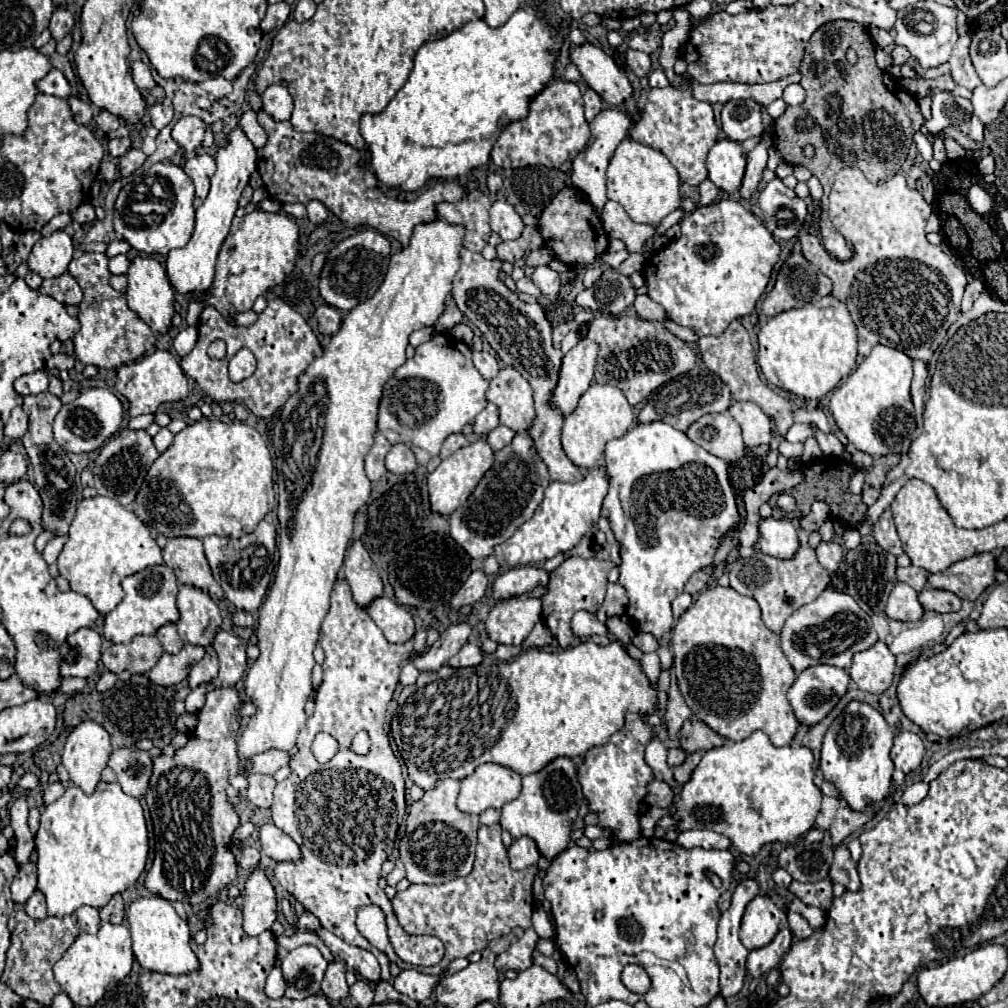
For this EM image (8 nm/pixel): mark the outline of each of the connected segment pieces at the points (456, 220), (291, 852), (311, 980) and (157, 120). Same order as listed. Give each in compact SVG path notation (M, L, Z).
M476 182L468 184L468 196L460 202L448 204L440 202L436 206L438 216L446 218L450 224L464 224L466 236L464 236L464 248L472 252L482 252L482 248L488 244L490 238L490 224L488 224L488 208L490 200L478 190Z
M272 822L260 828L260 844L262 844L262 852L276 862L288 862L288 860L298 862L300 860L298 844L288 834L284 834L280 828L276 828Z
M298 946L294 948L284 960L282 960L282 972L284 972L284 980L286 980L286 998L308 998L314 994L320 994L320 982L324 978L328 962L324 960L324 956L320 954L320 950L316 946Z
M154 104L150 108L150 120L152 120L154 128L162 130L172 120L172 106L168 106L168 104Z

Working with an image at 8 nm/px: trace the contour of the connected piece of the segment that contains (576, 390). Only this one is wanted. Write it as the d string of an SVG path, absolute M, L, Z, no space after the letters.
M582 338L564 358L558 372L558 384L552 390L552 408L564 416L572 414L580 396L590 388L594 380L598 344L590 338Z

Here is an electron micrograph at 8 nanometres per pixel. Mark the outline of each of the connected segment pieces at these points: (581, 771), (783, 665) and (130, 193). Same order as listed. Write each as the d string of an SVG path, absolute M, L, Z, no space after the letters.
M628 714L626 718L626 726L614 734L610 738L610 742L606 746L596 746L592 748L588 754L586 754L586 760L584 764L578 768L578 780L580 780L580 786L582 786L582 792L584 796L590 800L590 810L592 812L598 812L598 818L600 818L600 826L606 826L606 828L612 828L612 840L614 842L630 842L630 840L636 840L640 836L640 824L638 824L638 818L640 814L646 810L646 802L644 802L644 796L646 796L646 786L648 782L654 778L652 776L652 770L648 768L648 764L644 762L644 748L646 744L650 742L652 738L652 730L650 726L646 724L646 720L640 716L640 714Z
M710 586L680 616L672 632L672 652L678 688L698 720L702 720L716 734L732 742L740 742L748 738L754 730L762 730L768 734L774 746L790 744L798 728L798 722L786 698L788 688L794 684L794 668L788 664L786 656L780 650L780 636L768 630L762 622L760 606L754 598L742 596L730 586Z
M154 164L144 174L136 174L132 182L124 184L118 200L116 200L116 212L114 212L114 230L124 236L124 240L144 254L168 254L172 248L182 248L188 244L192 230L194 230L194 184L186 176L186 172L176 164Z

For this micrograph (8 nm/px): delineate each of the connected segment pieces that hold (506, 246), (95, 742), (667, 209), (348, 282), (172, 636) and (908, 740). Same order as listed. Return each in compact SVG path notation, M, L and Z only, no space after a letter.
M516 240L500 242L500 244L496 246L496 250L498 250L498 258L500 258L500 260L508 260L508 262L514 262L514 260L518 260L518 258L522 258L522 256L526 254Z
M86 720L70 732L64 744L62 764L70 780L90 796L100 782L102 770L108 766L110 754L112 746L108 732L94 720Z
M624 140L606 170L608 198L618 202L626 210L626 214L638 224L658 226L664 216L680 206L682 198L678 196L678 182L678 172L668 162L668 158L662 152L656 152L654 148L648 148L646 144L640 144L636 140Z
M370 228L362 230L328 252L328 260L322 268L320 278L320 296L324 298L326 304L348 312L356 304L368 300L368 296L372 296L378 290L378 286L384 282L388 262L390 262L390 242L376 230Z
M174 624L162 626L162 628L156 632L156 638L160 640L162 648L164 648L168 654L176 654L176 652L180 652L180 648L184 646L184 642L180 640L180 636L178 636Z
M900 732L894 738L892 762L904 774L916 770L924 758L924 744L914 732Z

